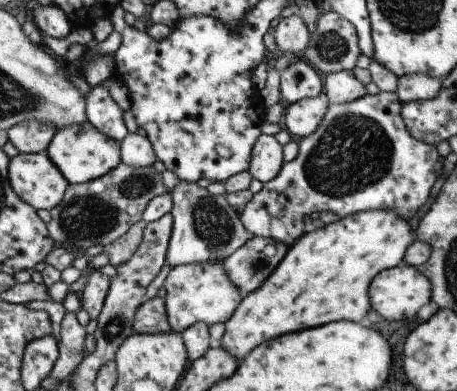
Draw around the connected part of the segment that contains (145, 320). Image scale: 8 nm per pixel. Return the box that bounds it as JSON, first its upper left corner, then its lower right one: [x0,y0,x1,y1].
[134,296,173,334]

